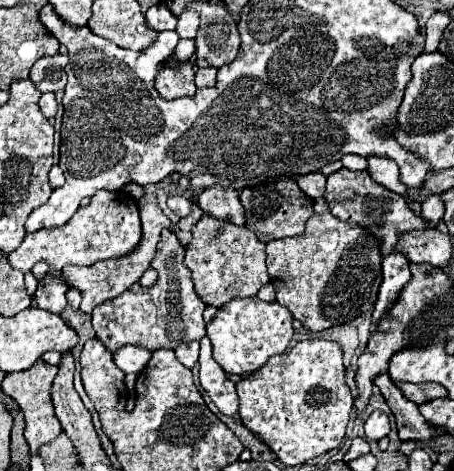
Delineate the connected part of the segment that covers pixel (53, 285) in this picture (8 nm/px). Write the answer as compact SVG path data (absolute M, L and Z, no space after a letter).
M51 269L47 275L38 282L34 301L40 309L50 311L54 315L62 315L66 309L66 297L64 293L68 291L68 285L58 270Z

